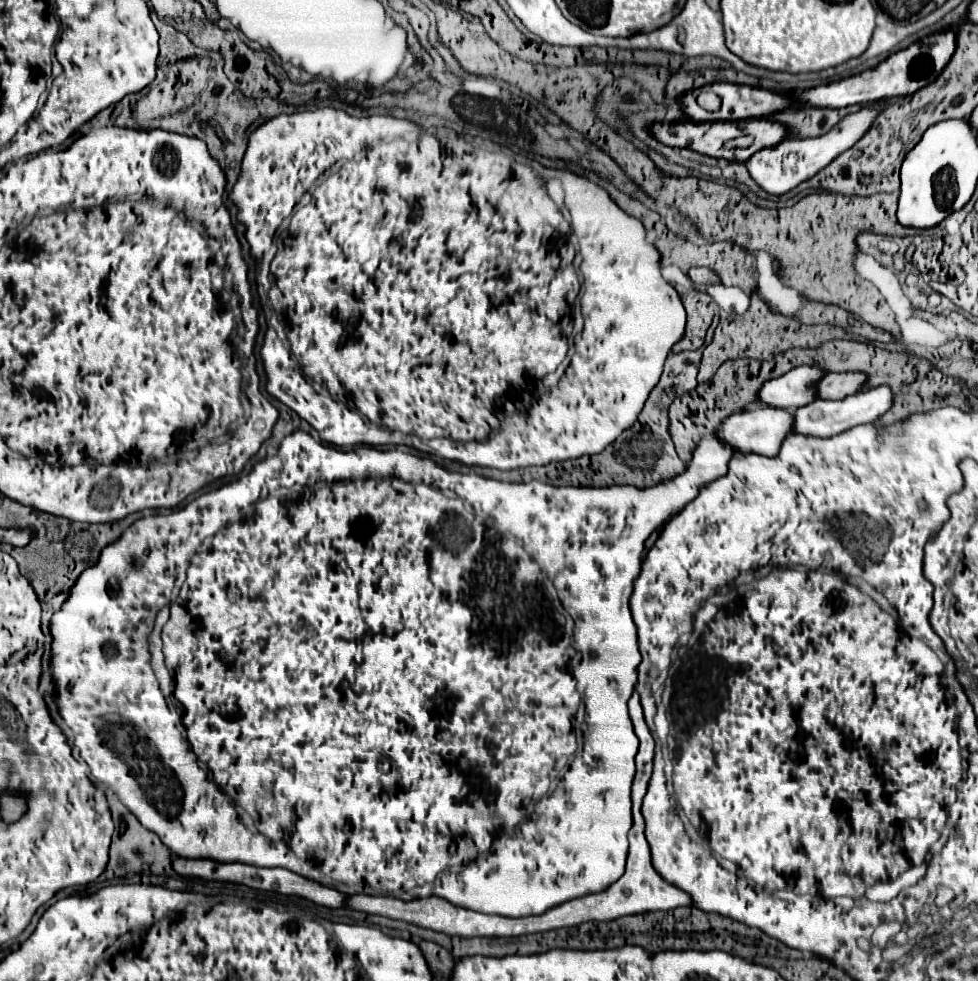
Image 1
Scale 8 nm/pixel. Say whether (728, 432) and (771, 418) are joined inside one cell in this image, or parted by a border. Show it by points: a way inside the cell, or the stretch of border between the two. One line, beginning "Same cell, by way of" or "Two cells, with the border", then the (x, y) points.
Same cell, by way of (749, 426)

